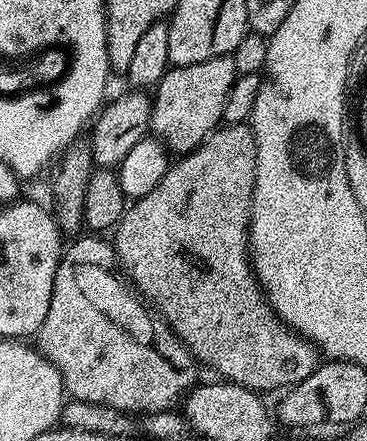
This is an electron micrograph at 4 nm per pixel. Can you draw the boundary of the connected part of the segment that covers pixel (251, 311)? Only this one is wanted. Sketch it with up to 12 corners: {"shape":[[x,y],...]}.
{"shape":[[221,126],[125,207],[115,256],[217,377],[322,356],[252,270],[256,143]]}

